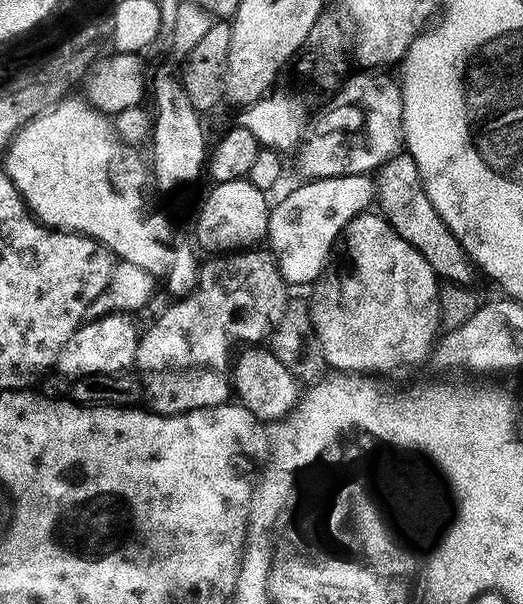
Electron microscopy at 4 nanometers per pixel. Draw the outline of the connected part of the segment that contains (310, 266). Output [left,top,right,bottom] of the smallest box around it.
[266,174,374,285]

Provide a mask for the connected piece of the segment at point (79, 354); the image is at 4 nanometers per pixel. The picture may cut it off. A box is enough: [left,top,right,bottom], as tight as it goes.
[55,312,142,382]

